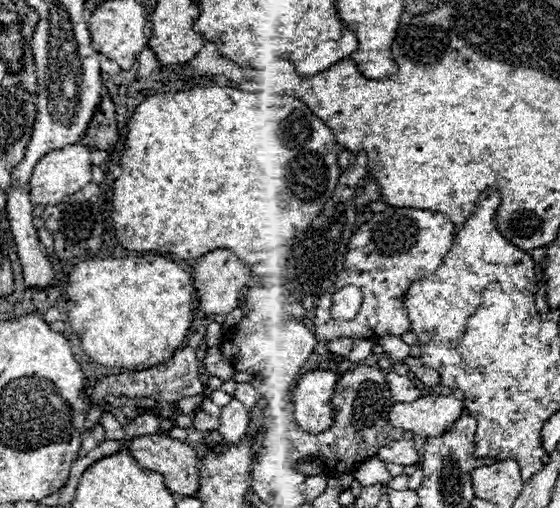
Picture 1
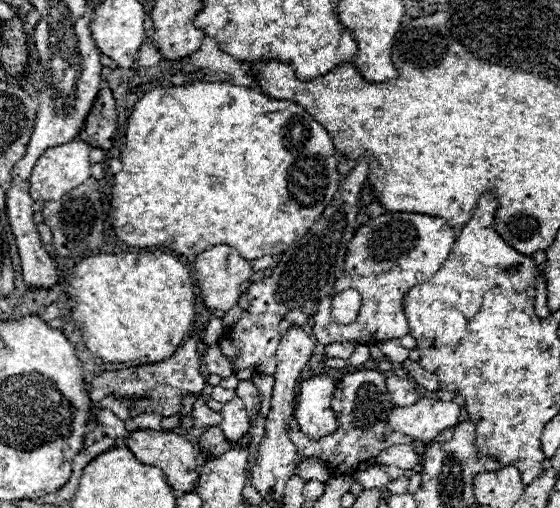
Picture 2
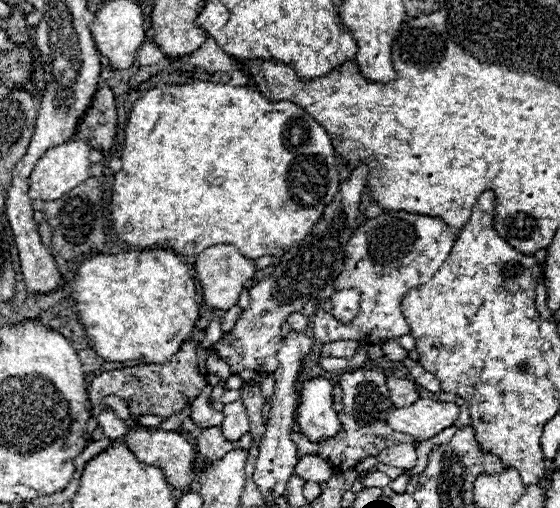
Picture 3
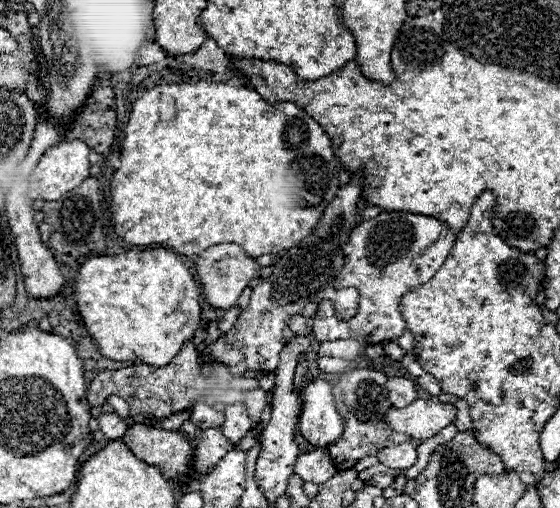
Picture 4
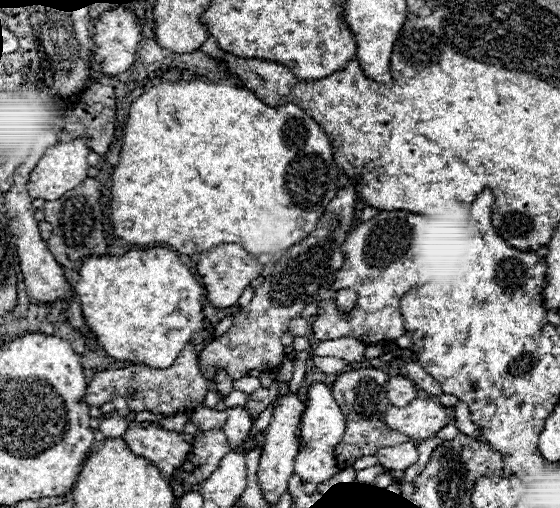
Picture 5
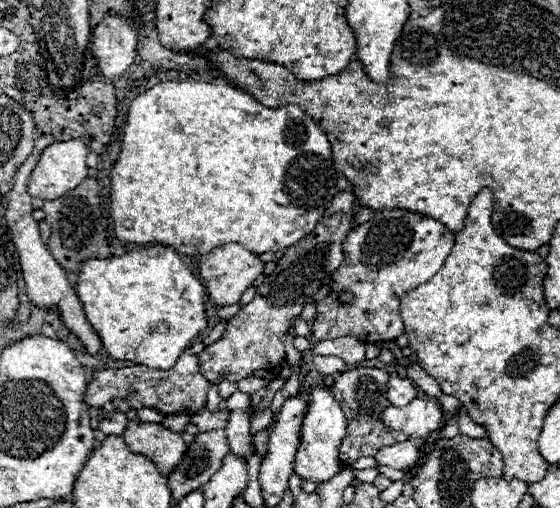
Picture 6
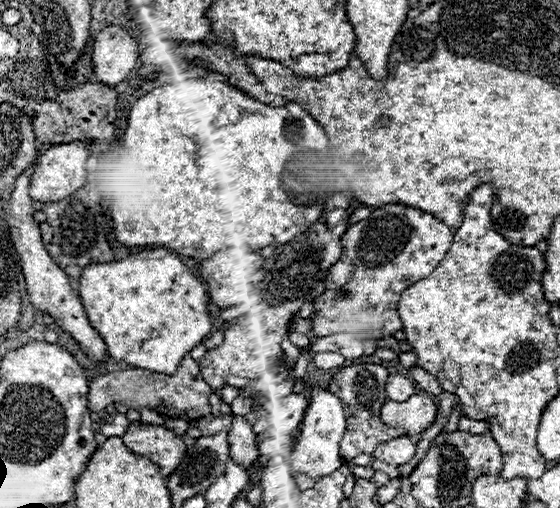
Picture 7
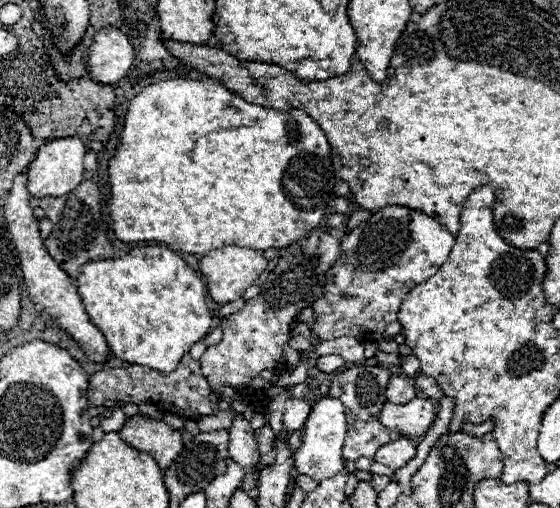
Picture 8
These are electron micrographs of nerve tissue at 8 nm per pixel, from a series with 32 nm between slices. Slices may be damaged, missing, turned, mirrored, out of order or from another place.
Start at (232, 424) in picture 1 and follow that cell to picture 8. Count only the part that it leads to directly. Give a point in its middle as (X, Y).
(243, 446)

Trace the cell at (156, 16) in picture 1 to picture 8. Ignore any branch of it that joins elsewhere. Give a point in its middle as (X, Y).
(185, 10)

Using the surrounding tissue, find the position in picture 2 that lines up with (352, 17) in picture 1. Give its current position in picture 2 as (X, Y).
(352, 21)

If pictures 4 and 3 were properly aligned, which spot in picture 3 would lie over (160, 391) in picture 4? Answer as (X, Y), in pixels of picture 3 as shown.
(160, 391)

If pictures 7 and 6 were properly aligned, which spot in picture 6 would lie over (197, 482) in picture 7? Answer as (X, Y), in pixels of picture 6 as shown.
(196, 479)

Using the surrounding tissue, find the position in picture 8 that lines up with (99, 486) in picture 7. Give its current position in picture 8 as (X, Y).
(98, 483)

